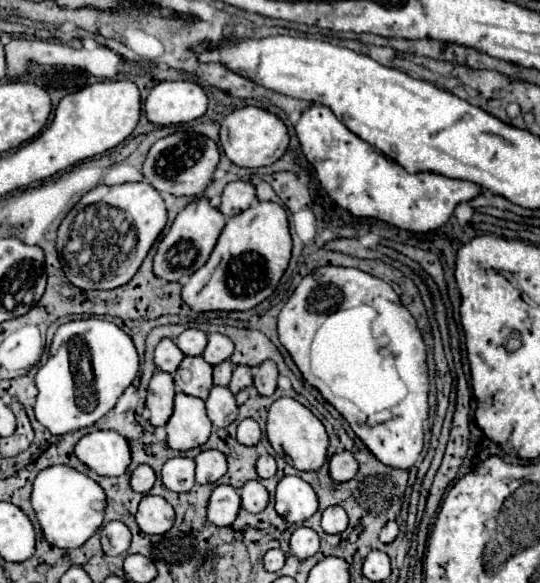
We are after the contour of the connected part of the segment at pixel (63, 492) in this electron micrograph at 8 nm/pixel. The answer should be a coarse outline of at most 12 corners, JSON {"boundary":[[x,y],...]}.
{"boundary":[[72,466],[44,468],[32,490],[44,538],[82,546],[106,494]]}

